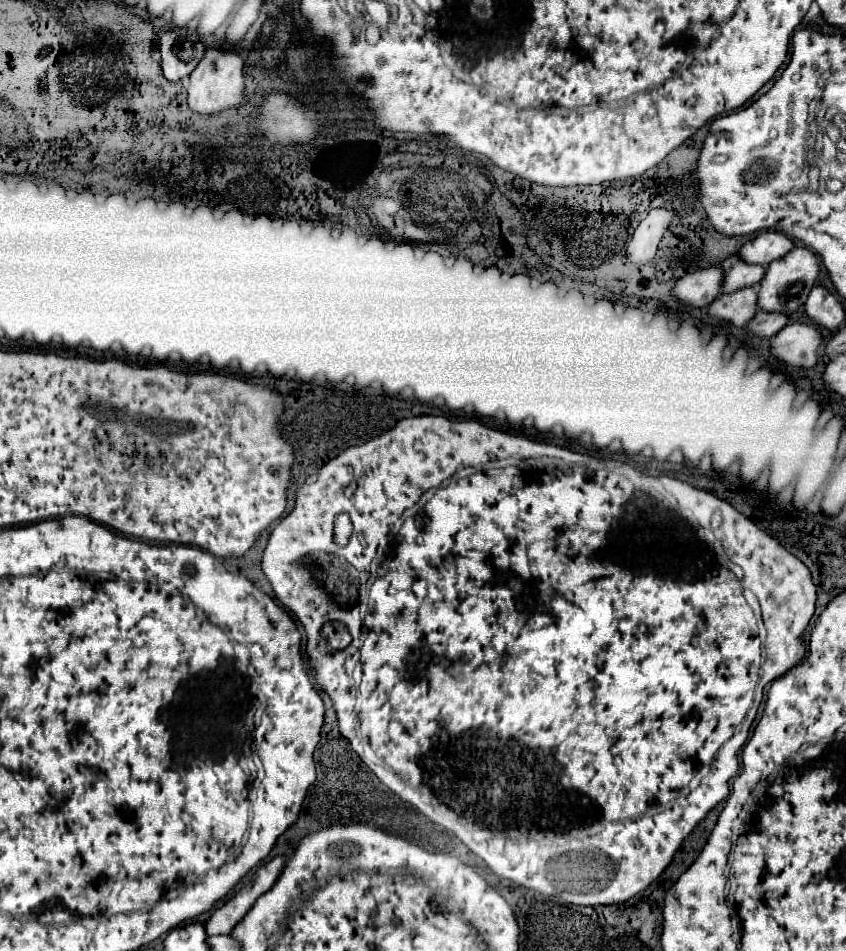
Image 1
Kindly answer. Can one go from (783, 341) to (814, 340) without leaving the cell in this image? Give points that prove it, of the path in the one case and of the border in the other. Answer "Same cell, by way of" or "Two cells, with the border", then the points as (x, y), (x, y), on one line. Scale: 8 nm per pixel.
Same cell, by way of (800, 339)

